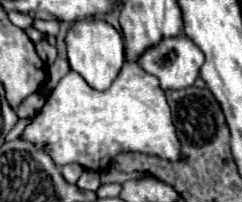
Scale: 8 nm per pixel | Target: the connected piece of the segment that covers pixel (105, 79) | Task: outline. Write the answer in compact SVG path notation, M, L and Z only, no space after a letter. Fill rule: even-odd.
M76 20L66 34L66 52L70 68L76 70L92 88L106 90L118 76L124 64L124 42L120 32L104 20Z

